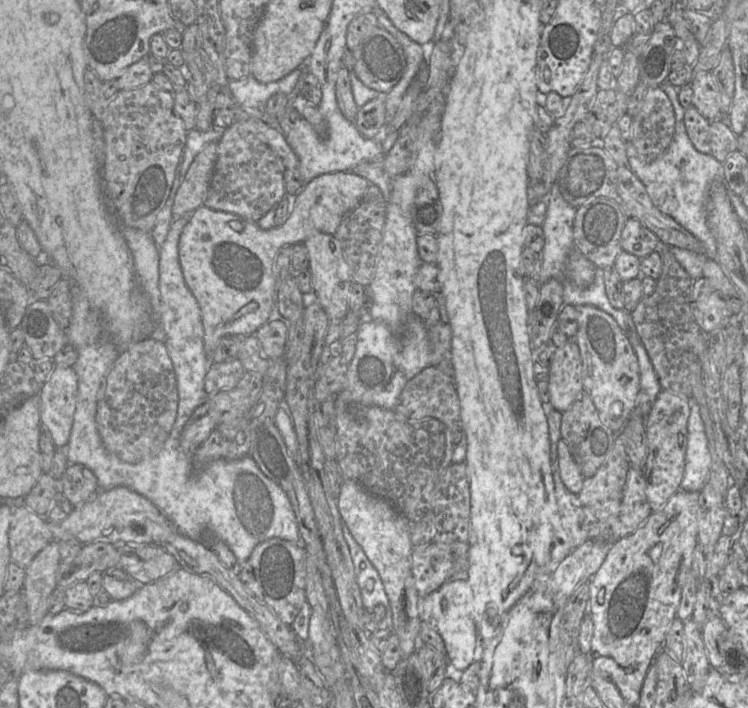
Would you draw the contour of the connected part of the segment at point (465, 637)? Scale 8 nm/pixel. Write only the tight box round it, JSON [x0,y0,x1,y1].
[420,579,481,673]

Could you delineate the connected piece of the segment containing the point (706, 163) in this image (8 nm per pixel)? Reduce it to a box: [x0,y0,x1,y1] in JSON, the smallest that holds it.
[627,81,723,280]

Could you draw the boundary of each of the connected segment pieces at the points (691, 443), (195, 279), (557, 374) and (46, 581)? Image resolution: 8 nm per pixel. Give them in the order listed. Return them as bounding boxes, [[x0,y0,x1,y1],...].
[[680,402,712,492],[179,171,370,361],[549,339,584,413],[22,541,61,625]]

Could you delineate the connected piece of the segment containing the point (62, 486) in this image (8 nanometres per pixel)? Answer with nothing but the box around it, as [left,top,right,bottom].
[59,464,98,507]

